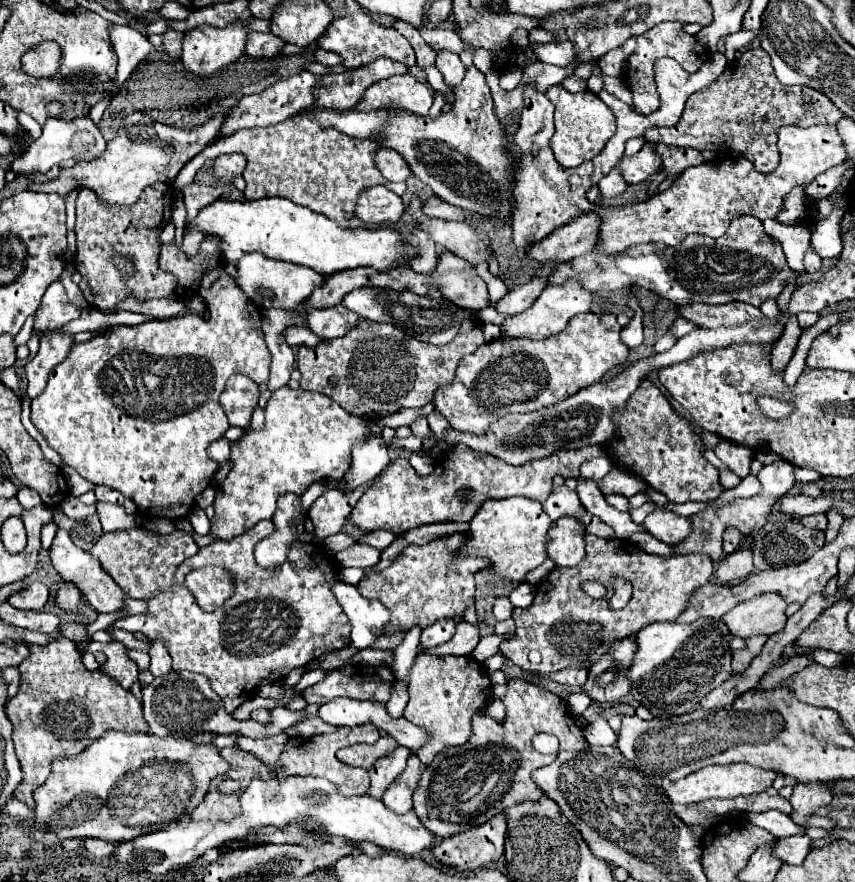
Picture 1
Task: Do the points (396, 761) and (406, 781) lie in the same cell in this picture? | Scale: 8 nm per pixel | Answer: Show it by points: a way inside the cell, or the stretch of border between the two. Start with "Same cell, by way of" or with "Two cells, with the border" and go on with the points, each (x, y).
Two cells, with the border (381, 798), (386, 789), (394, 782), (394, 779), (404, 771), (413, 752)

